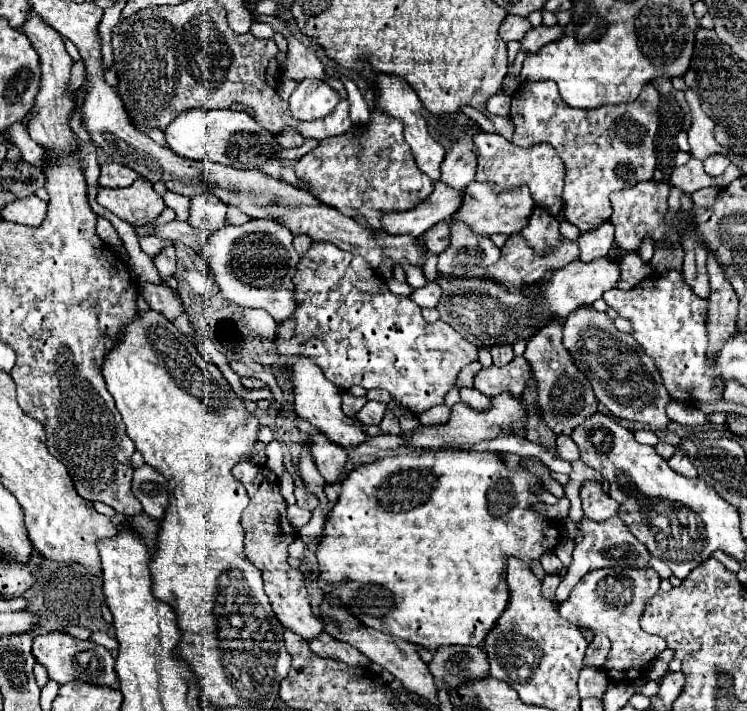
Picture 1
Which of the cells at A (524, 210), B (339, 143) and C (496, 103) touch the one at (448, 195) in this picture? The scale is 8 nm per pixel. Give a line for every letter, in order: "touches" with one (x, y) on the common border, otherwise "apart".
A: touches (459, 204)
B: touches (407, 209)
C: apart

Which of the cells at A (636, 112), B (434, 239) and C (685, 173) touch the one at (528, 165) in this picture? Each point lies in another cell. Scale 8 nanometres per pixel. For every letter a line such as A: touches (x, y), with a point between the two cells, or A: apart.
A: touches (559, 158)
B: apart
C: apart

